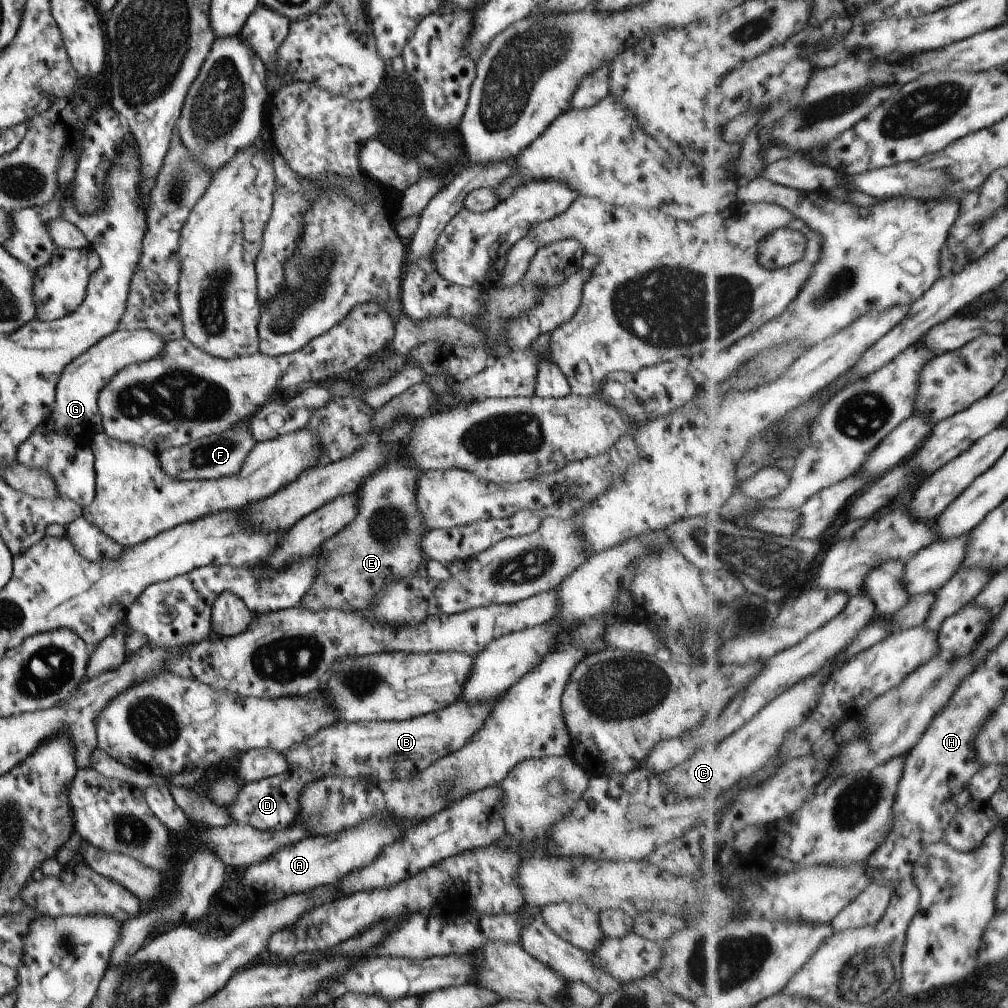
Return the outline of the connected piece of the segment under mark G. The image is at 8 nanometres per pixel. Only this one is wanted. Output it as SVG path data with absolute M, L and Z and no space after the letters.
M113 331L98 343L90 346L83 354L74 358L59 375L56 384L54 402L55 408L50 412L56 429L65 429L68 435L88 442L102 431L100 416L97 410L97 395L110 381L110 378L125 365L139 364L147 359L155 358L167 341L157 337L151 331Z

